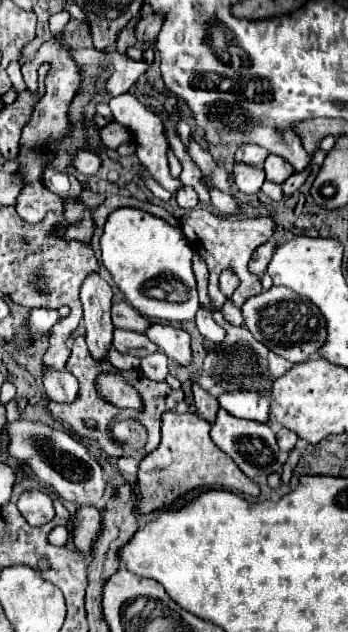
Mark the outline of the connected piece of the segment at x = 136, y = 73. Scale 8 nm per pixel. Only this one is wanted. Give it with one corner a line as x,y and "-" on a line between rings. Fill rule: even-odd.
87,48
76,51
76,62
87,65
113,66
113,74
107,78
105,88
111,96
125,94
133,88
133,84
139,80
141,74
147,72
147,64
143,60
135,62
129,56
121,52
101,52
95,48

